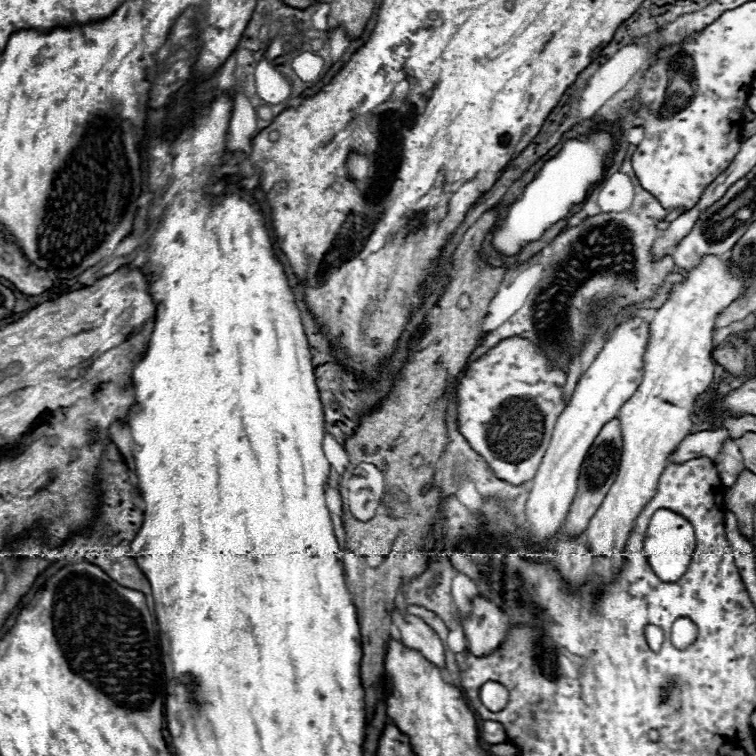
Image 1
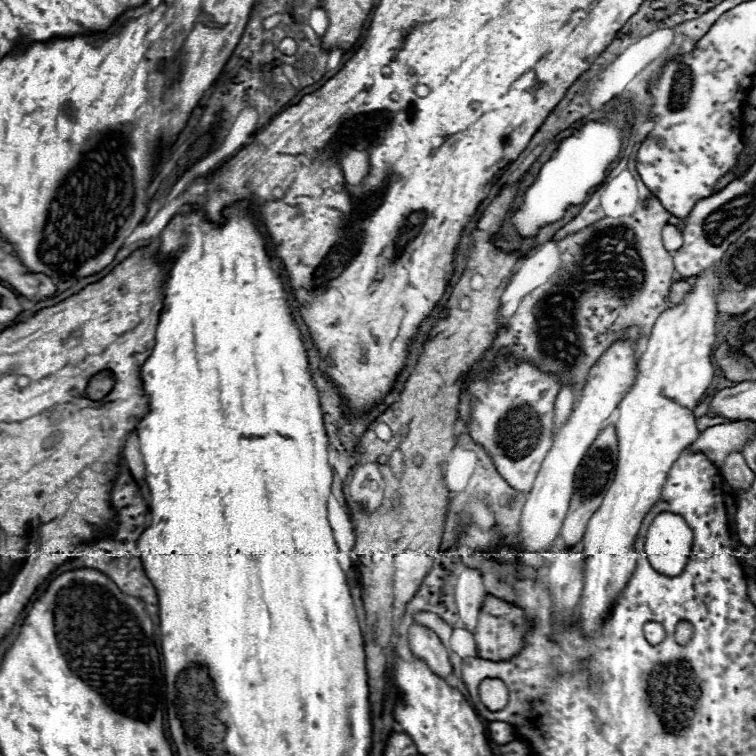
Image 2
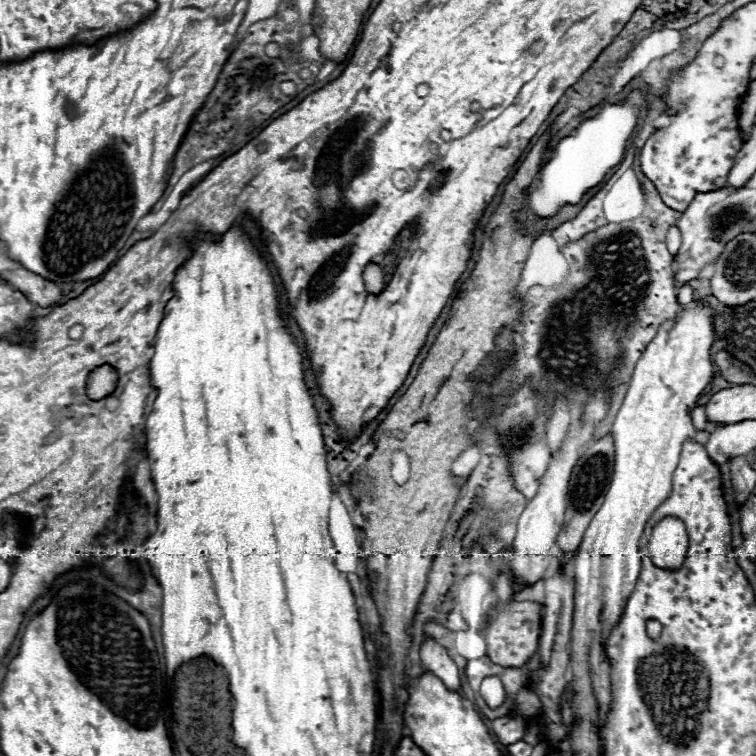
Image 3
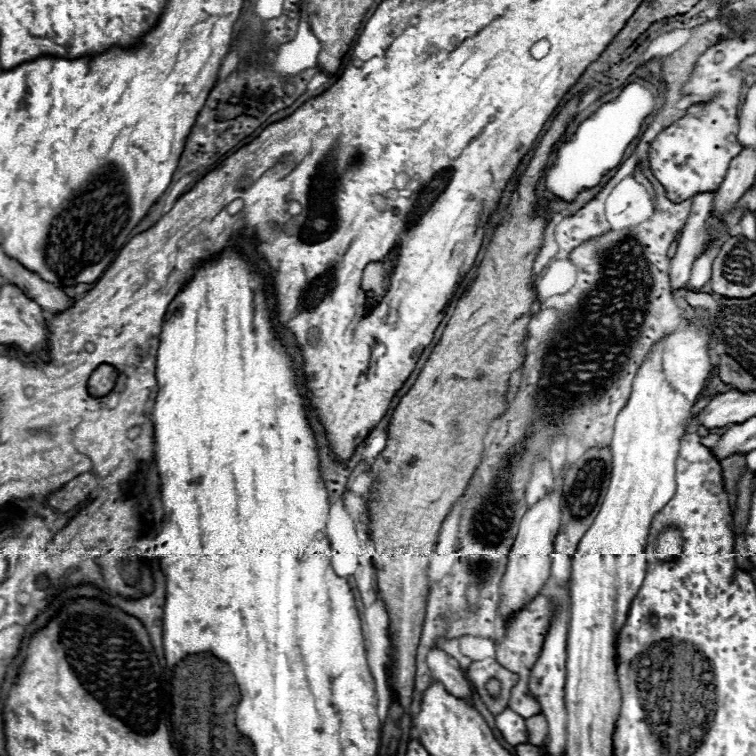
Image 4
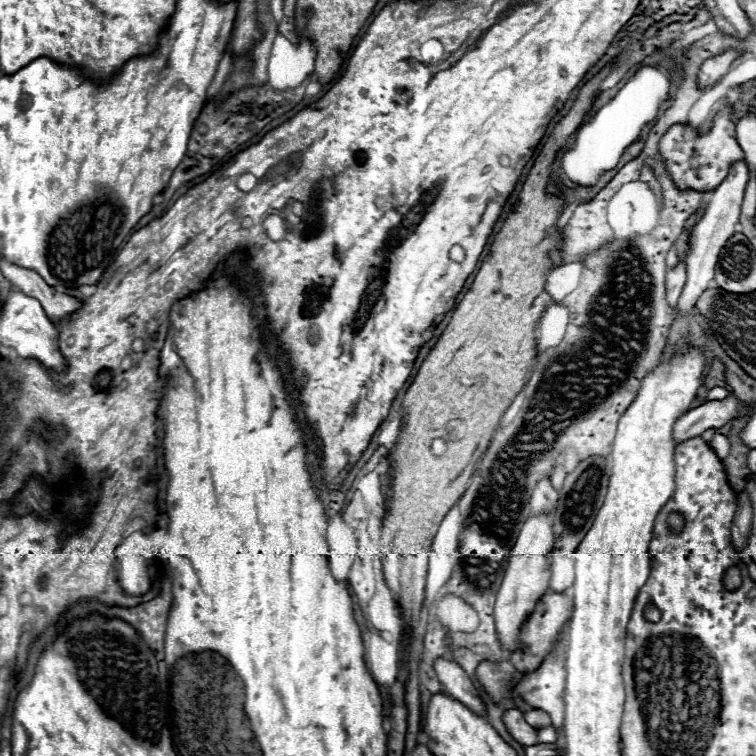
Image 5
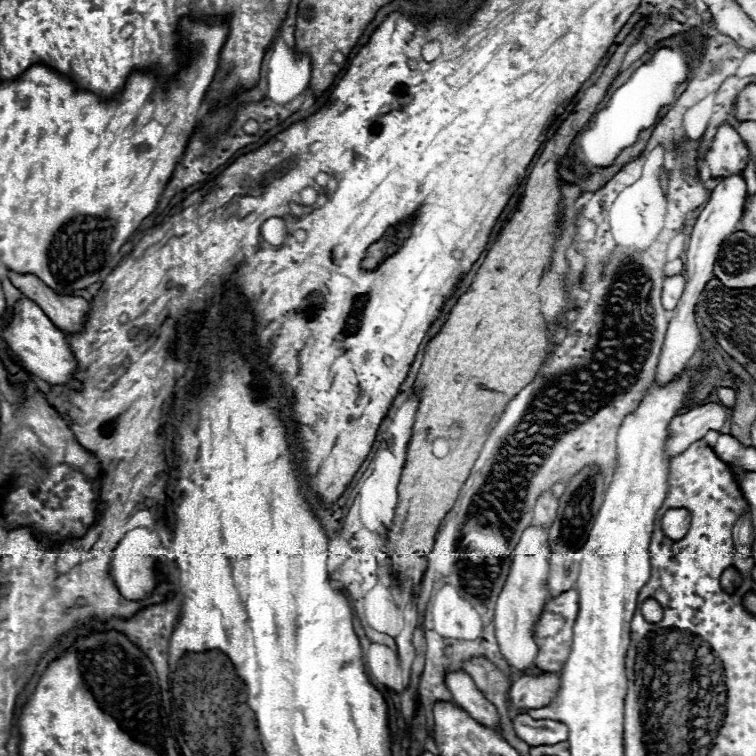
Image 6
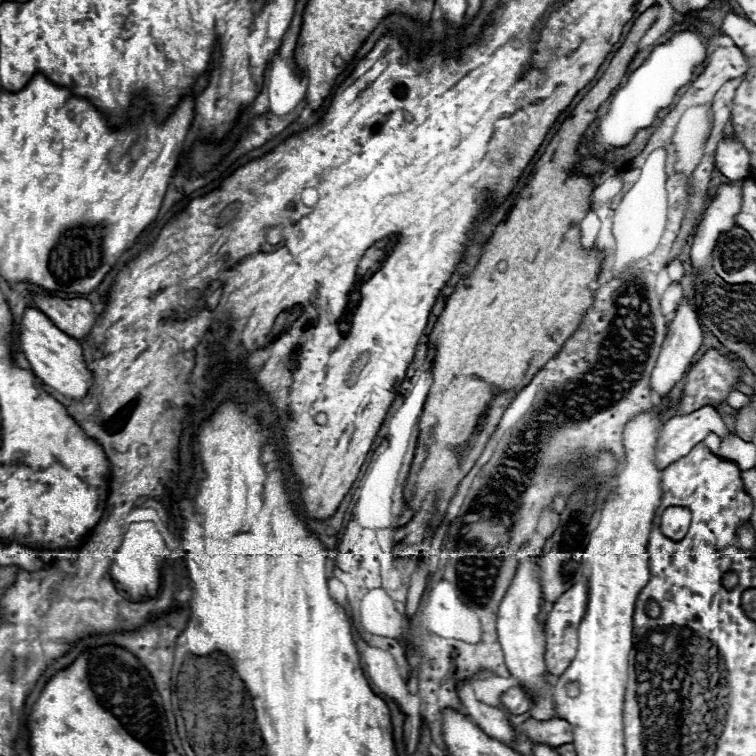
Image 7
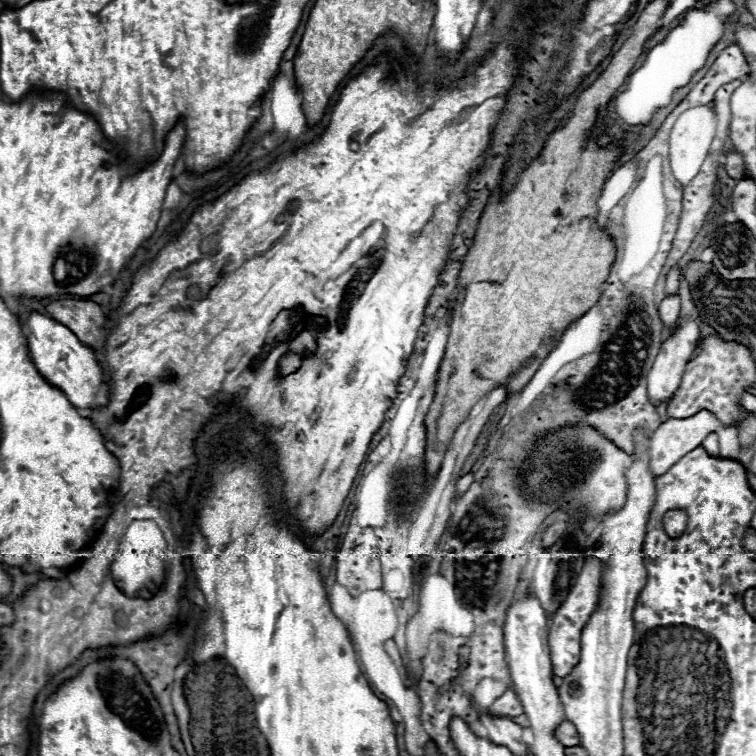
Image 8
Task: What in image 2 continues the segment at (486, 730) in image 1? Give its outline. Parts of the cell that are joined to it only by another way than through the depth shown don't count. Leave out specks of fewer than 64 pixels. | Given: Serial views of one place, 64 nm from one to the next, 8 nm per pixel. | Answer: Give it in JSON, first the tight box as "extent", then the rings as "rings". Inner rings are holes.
{"extent":[488,722,518,744],"rings":[[[490,722],[488,730],[490,730],[490,740],[496,744],[508,744],[518,738],[516,730],[508,722]]]}

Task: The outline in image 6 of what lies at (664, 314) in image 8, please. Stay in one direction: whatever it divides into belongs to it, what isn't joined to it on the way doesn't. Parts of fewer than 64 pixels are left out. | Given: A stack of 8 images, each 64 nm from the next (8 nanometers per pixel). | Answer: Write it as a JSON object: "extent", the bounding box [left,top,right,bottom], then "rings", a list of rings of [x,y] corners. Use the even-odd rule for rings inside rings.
{"extent":[662,274,684,310],"rings":[[[678,274],[678,276],[672,276],[664,282],[664,290],[662,290],[662,302],[664,302],[664,308],[666,310],[674,310],[680,296],[684,292],[684,276]]]}

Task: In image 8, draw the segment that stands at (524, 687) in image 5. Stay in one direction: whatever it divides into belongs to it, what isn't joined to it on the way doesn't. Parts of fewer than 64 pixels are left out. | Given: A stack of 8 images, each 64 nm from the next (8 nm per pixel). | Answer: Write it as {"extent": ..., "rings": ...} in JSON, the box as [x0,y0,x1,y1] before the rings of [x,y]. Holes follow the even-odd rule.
{"extent":[488,690,524,718],"rings":[[[506,690],[490,708],[488,708],[488,714],[490,716],[502,716],[502,718],[514,718],[514,716],[520,716],[524,710],[520,706],[520,700],[516,696],[516,692],[512,690]]]}

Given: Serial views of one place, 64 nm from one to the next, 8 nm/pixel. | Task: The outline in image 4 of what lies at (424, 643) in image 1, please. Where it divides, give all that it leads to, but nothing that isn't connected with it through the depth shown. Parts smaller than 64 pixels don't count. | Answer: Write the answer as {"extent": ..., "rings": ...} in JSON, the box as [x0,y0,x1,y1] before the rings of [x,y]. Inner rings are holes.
{"extent":[426,648,472,702],"rings":[[[436,648],[436,650],[428,652],[426,662],[428,662],[428,668],[430,668],[434,680],[442,682],[446,692],[450,692],[452,696],[462,698],[466,702],[472,700],[472,686],[466,680],[464,670],[460,668],[460,664],[454,658],[450,658],[444,650]]]}

